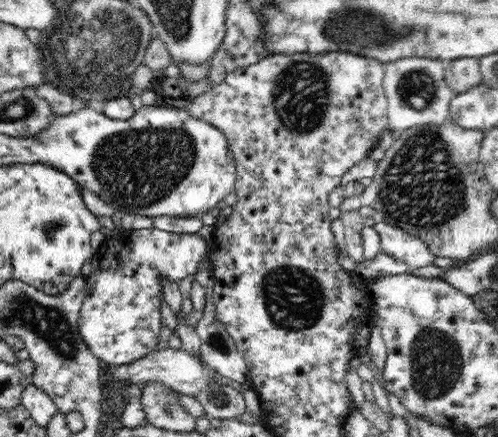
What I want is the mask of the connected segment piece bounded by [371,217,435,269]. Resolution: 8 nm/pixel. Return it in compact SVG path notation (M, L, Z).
M376 219L371 226L380 237L380 253L402 259L410 269L432 264L435 256L418 236Z

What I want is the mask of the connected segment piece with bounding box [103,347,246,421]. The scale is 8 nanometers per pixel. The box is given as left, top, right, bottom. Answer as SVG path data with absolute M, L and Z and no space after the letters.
M158 348L158 350L138 358L135 362L130 362L128 365L118 365L112 368L105 366L103 378L104 381L129 380L137 386L142 386L142 384L146 384L146 381L156 379L182 396L192 396L203 405L204 411L214 421L234 419L246 410L242 395L226 384L219 384L216 381L215 371L202 359L201 355L191 354L191 352L183 349Z

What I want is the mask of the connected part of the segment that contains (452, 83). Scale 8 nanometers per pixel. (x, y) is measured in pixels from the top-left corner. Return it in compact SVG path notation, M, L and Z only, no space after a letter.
M457 58L446 62L445 81L455 92L470 90L473 86L480 85L482 71L478 58Z

